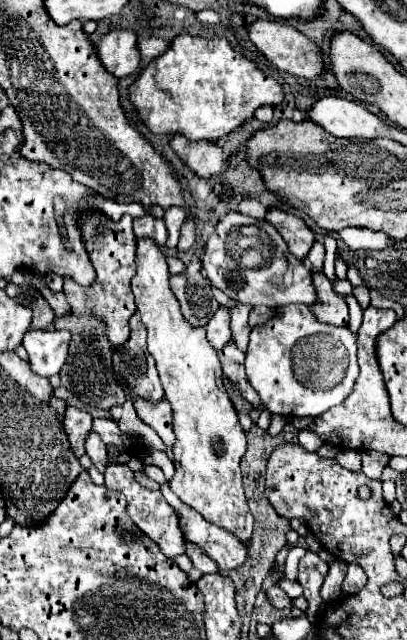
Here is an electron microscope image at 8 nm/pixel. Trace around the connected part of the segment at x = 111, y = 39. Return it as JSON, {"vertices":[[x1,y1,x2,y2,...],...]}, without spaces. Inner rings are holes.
{"vertices":[[113,29,97,43,97,57,113,77,127,77,139,67,137,37,127,29]]}

